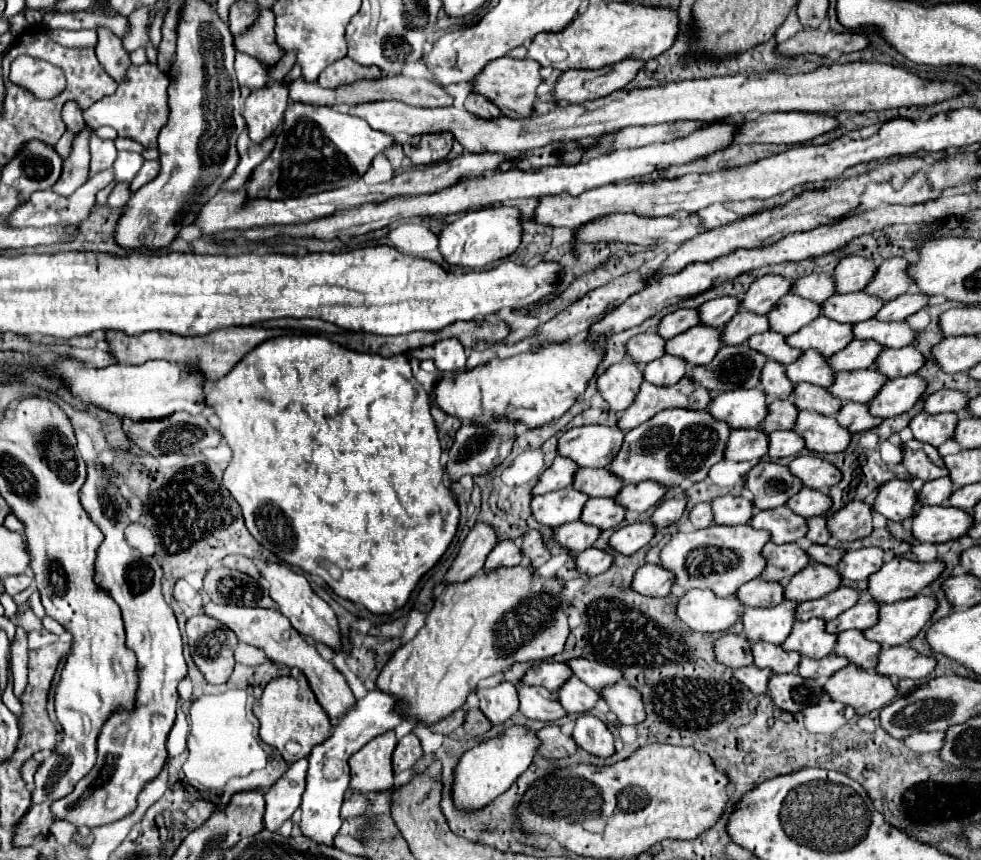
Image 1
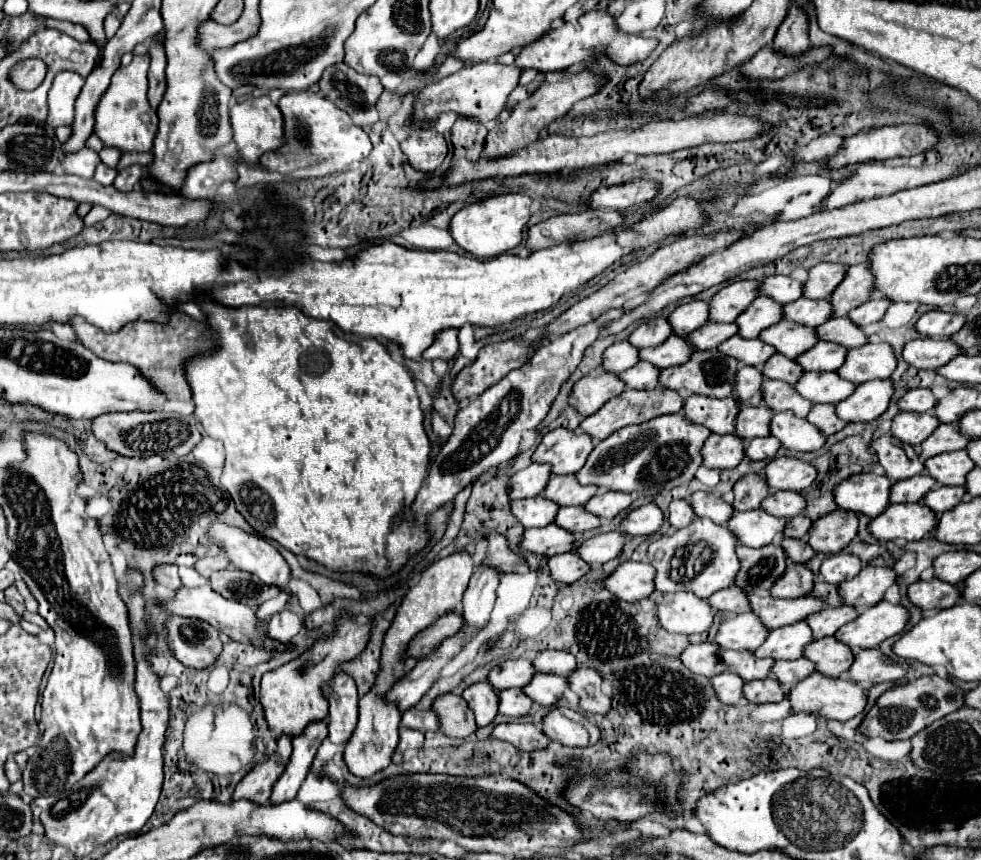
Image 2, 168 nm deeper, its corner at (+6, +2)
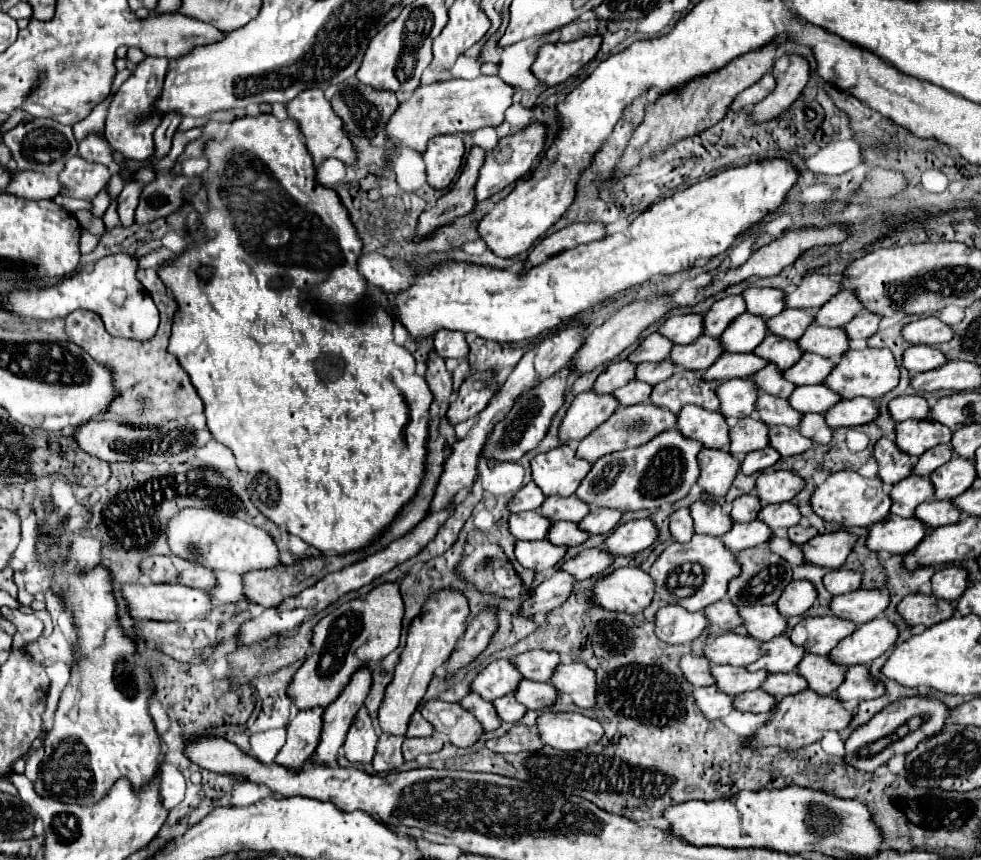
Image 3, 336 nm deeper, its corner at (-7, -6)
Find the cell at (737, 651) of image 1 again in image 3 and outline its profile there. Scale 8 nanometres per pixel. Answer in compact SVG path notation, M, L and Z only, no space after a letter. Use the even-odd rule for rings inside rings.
M688 654L682 658L680 666L690 684L694 684L694 686L712 686L714 684L714 676L710 674L712 664L704 656Z

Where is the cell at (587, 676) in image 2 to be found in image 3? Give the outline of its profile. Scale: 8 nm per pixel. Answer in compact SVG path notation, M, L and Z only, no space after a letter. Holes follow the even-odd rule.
M562 664L558 666L558 674L554 674L554 684L560 692L570 694L574 704L580 710L592 710L598 706L596 700L596 672L590 670L586 664Z

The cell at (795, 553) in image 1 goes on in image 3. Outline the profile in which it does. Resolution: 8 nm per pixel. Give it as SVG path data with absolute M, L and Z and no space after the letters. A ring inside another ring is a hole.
M756 546L750 550L742 550L742 552L738 552L736 558L742 564L742 576L738 576L730 582L728 598L738 608L740 606L742 608L744 606L756 606L756 604L774 604L792 580L792 566L784 558L774 554L768 546Z

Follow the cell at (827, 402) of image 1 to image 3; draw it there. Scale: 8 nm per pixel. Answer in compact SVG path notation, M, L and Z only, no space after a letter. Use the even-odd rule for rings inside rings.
M766 392L758 396L756 410L766 424L786 424L790 428L798 428L802 422L802 416L804 416L802 412L794 410L788 400L766 394Z

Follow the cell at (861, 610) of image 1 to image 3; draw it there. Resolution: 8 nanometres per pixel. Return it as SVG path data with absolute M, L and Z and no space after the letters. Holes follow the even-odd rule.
M834 614L828 616L806 616L792 628L794 644L804 646L806 652L812 654L830 654L830 650L846 636L854 634L856 626L850 620L838 618Z

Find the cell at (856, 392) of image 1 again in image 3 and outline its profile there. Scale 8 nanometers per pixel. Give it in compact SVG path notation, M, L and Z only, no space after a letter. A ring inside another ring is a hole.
M826 384L814 386L798 386L788 402L802 412L826 412L838 402L842 402L840 394L834 394Z

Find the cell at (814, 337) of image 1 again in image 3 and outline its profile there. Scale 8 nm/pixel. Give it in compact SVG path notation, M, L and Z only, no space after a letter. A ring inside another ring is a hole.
M768 334L762 340L762 344L754 350L754 354L758 354L760 358L766 358L768 362L778 364L780 370L788 370L802 358L804 350L798 346L796 340L778 338L776 334Z

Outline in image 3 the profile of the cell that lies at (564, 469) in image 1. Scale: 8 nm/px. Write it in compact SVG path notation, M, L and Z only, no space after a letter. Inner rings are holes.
M528 482L524 488L520 488L514 498L510 500L508 508L510 512L526 512L526 510L536 510L542 506L542 502L546 500L544 492L538 490L538 486L534 482Z

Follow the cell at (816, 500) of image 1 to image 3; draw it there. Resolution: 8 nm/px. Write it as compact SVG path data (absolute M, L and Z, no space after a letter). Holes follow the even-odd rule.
M782 502L778 506L764 506L760 510L758 518L764 520L770 526L770 530L776 532L776 530L786 530L786 528L798 524L802 514L794 502Z

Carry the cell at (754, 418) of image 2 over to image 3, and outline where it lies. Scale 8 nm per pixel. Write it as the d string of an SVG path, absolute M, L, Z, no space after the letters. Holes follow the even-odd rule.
M746 416L738 420L736 426L730 428L730 454L744 456L754 450L762 450L770 444L768 440L768 424L764 424L756 416Z

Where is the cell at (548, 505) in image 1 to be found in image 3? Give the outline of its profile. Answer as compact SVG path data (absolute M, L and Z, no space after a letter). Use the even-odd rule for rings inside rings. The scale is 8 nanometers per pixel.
M540 510L516 512L510 516L510 532L516 540L542 540L548 536L552 520L542 516Z

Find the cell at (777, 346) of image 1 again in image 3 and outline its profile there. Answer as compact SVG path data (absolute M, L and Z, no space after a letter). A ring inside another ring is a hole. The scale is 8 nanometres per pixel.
M724 352L718 362L714 366L710 366L706 372L704 372L704 378L708 380L726 380L728 376L730 378L746 378L746 376L752 376L756 374L758 370L766 368L768 362L758 358L756 354L736 354L736 352Z

